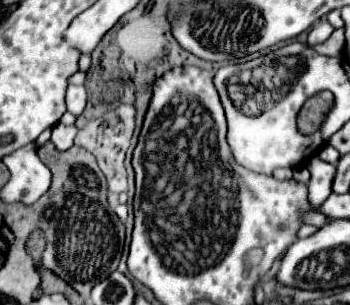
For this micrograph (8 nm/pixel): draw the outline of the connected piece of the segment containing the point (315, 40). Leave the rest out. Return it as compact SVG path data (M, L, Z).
M319 20L319 22L315 22L315 26L311 28L311 32L309 32L309 44L313 46L313 44L321 44L321 42L325 42L331 34L333 34L333 26L327 22L327 20Z

